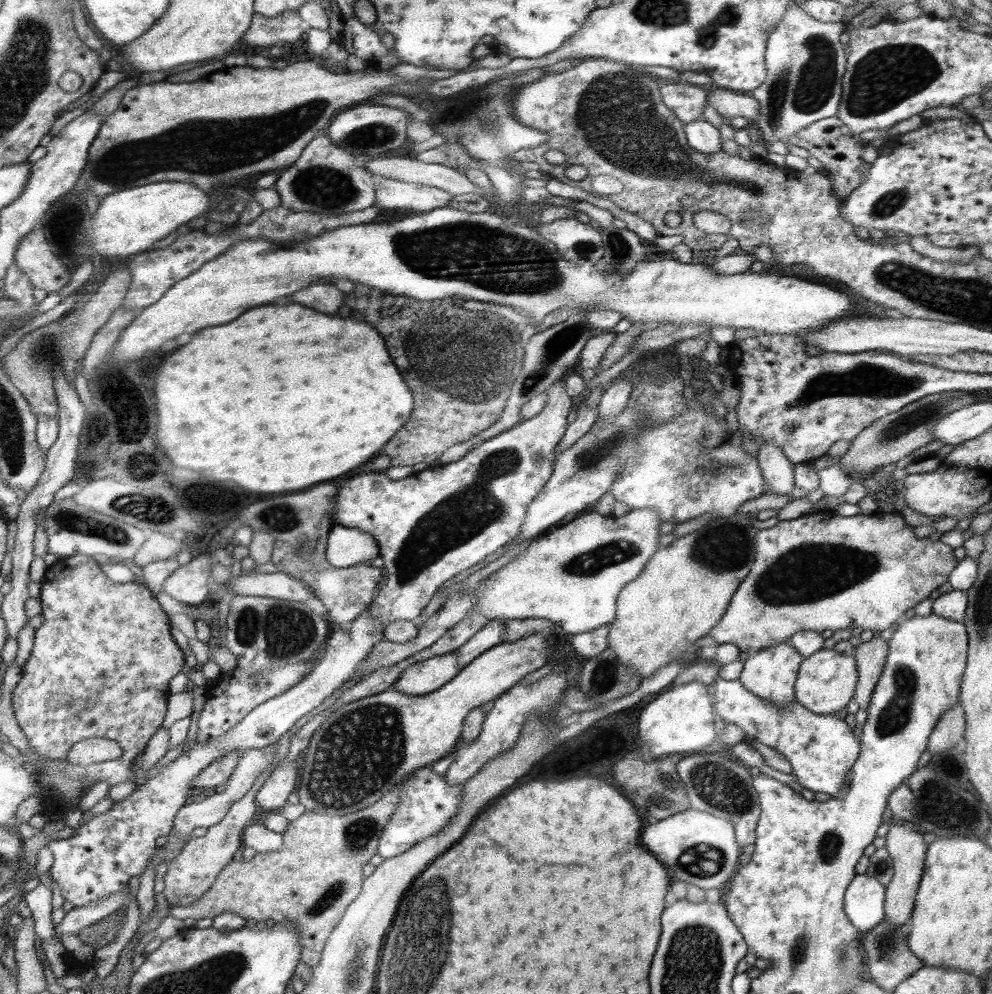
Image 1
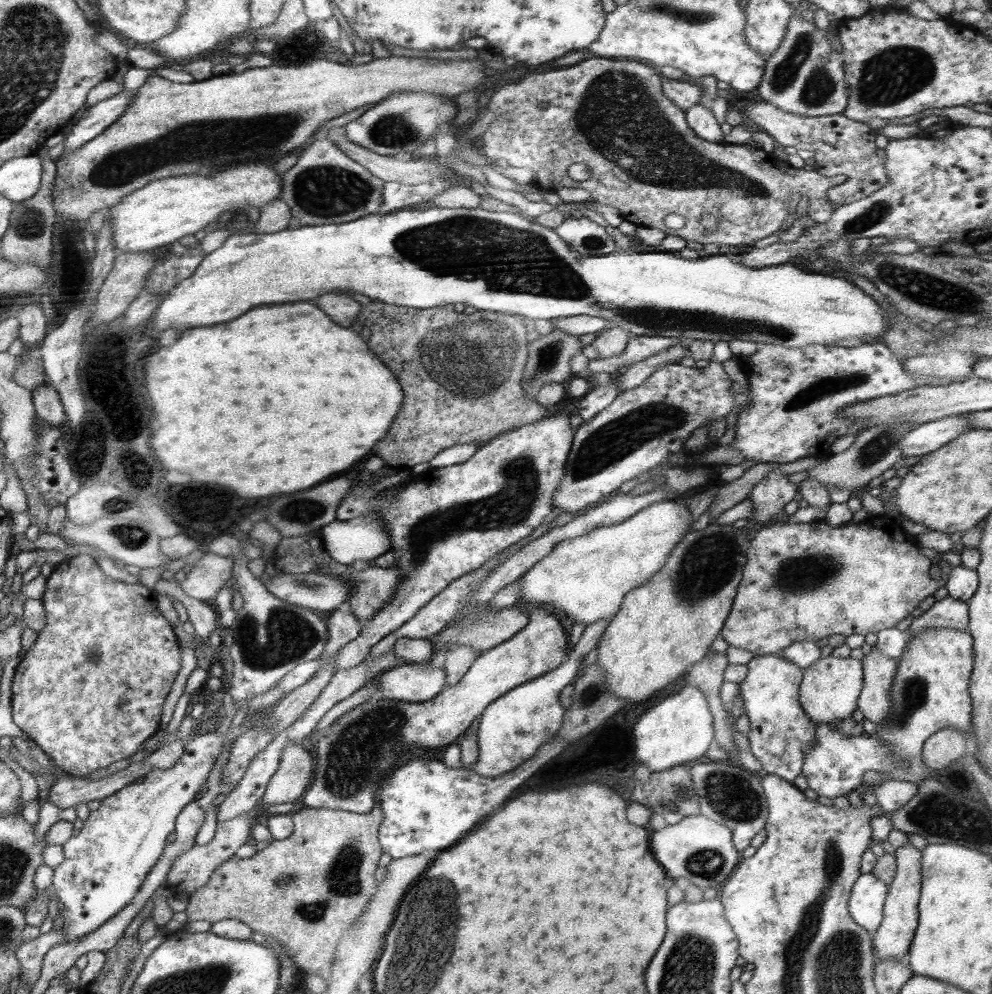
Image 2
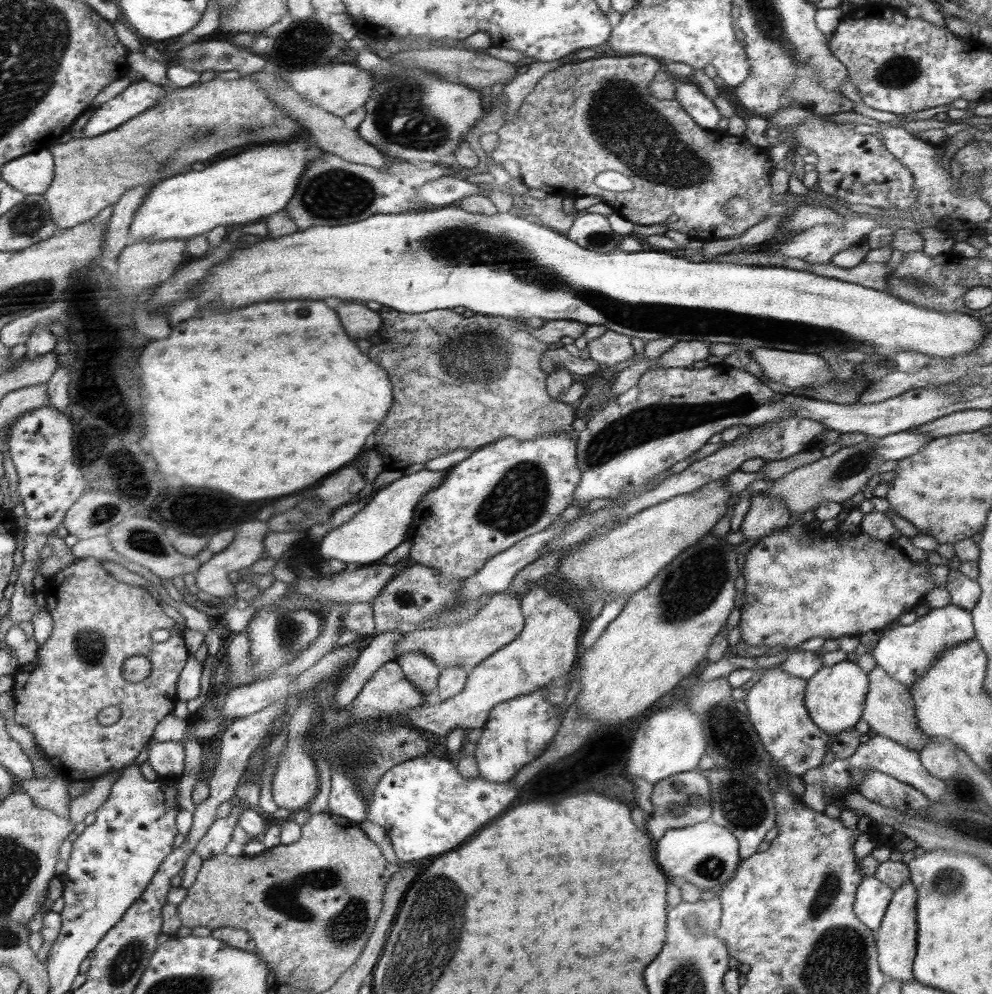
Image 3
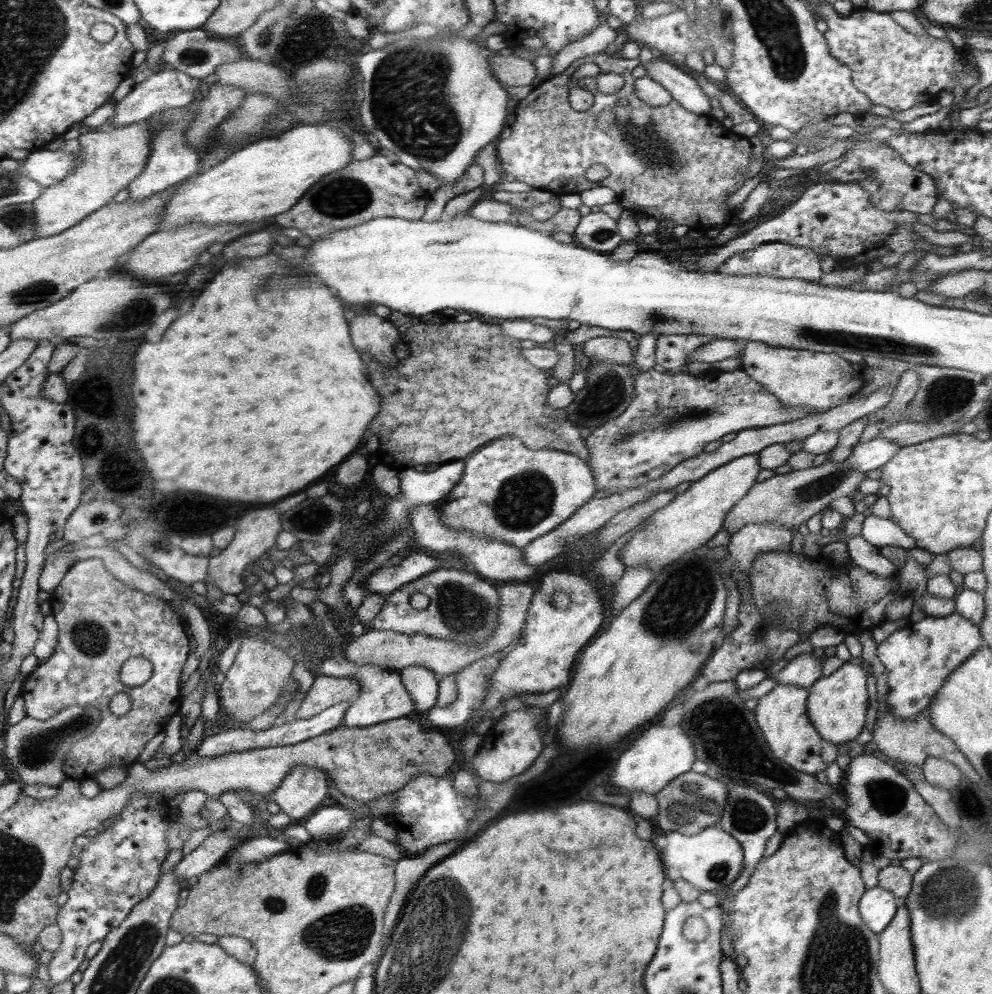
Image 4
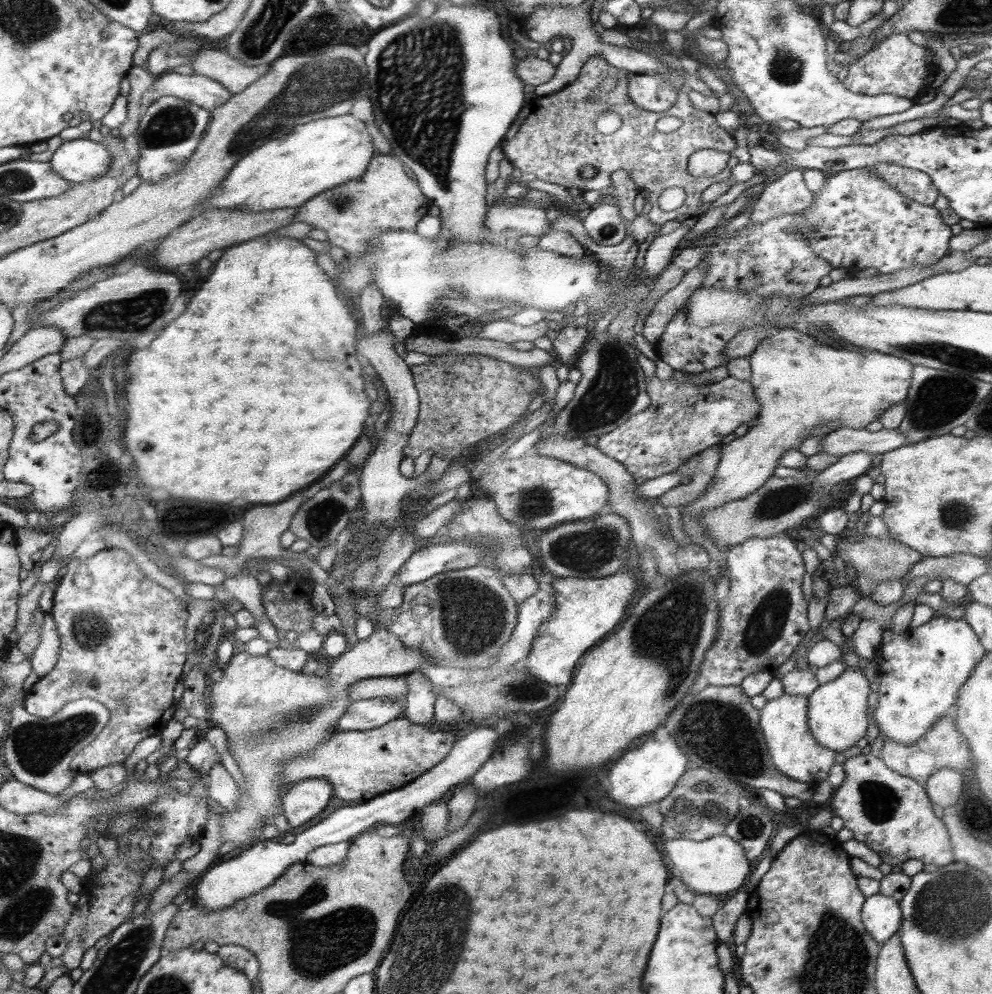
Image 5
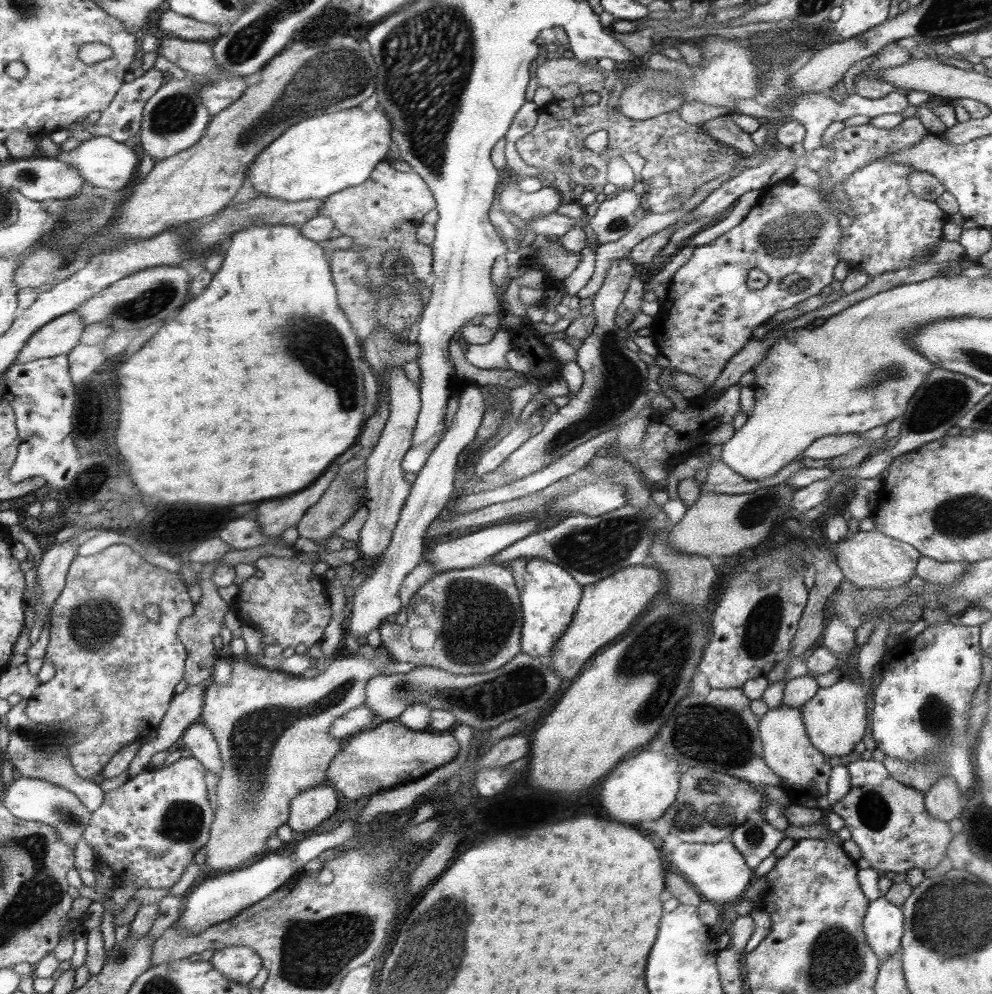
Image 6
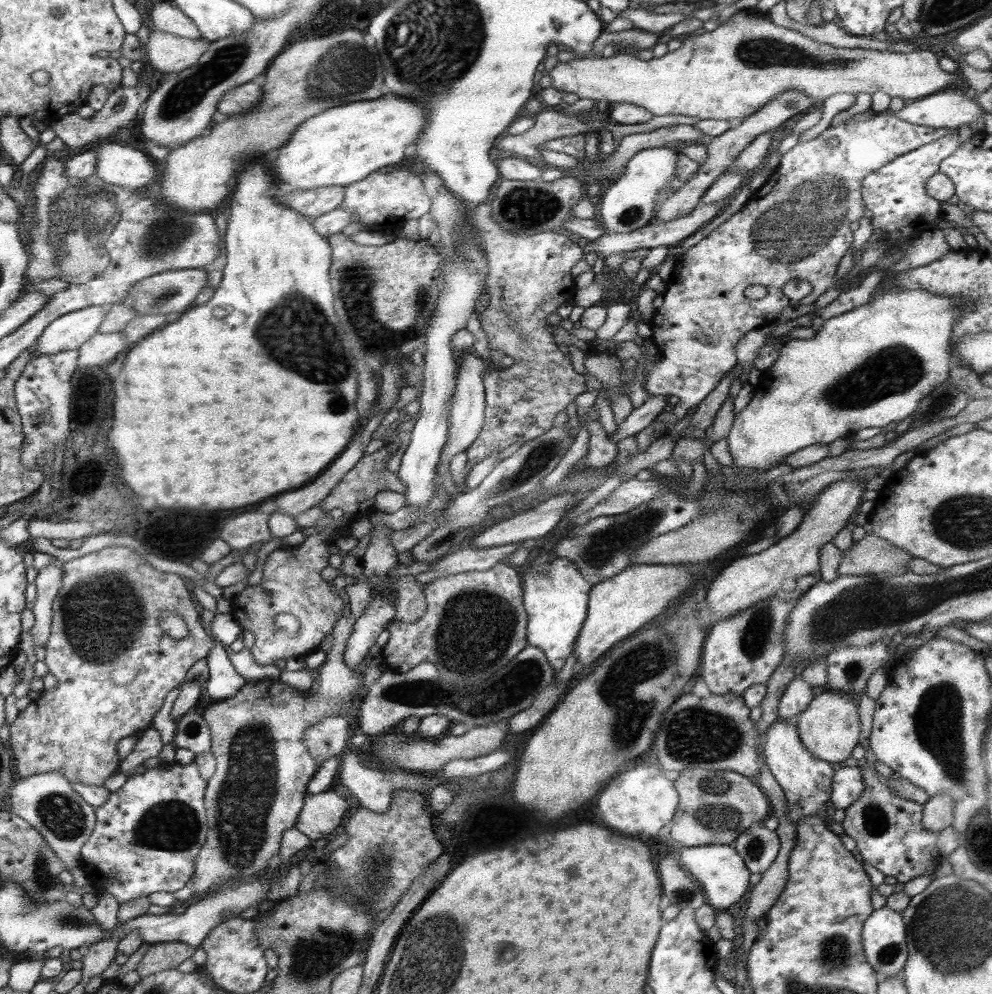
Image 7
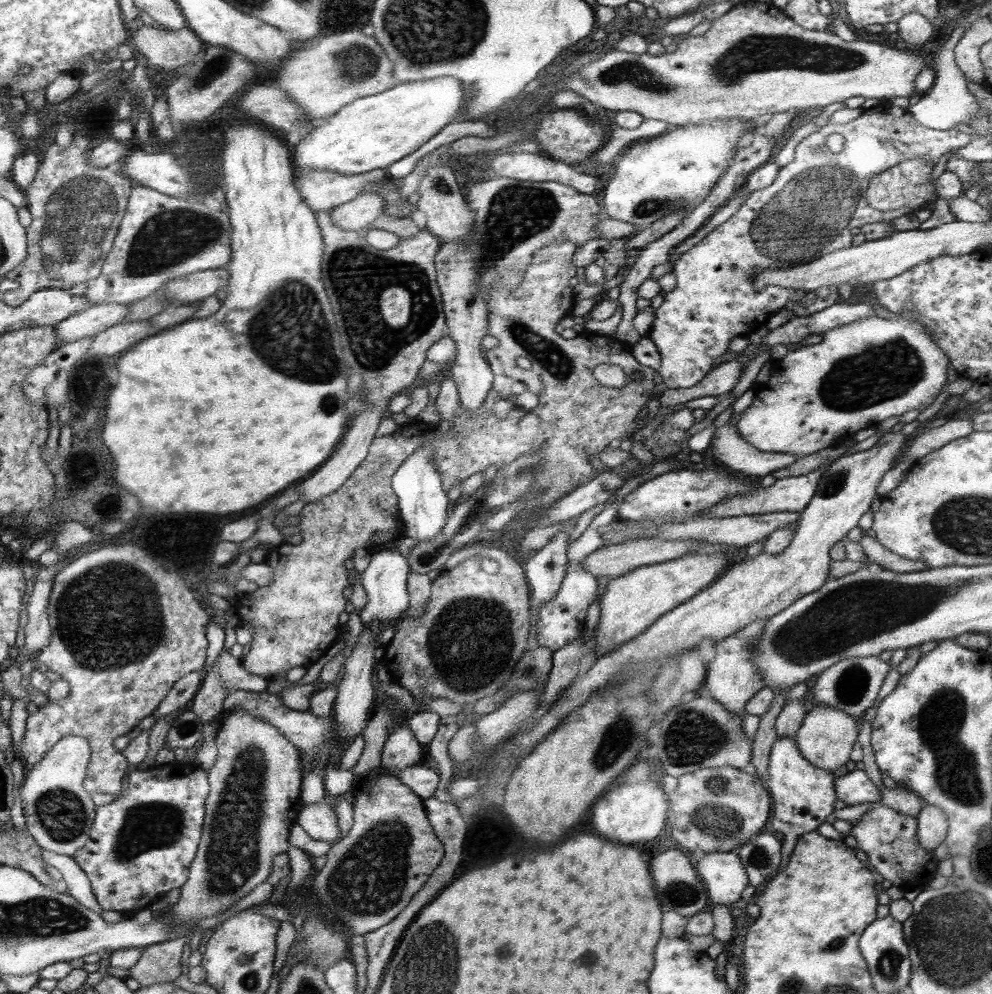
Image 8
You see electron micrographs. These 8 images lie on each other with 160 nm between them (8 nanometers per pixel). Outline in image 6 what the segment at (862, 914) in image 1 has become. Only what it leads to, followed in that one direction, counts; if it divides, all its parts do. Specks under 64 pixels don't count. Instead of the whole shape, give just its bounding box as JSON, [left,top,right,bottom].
[863,896,905,965]

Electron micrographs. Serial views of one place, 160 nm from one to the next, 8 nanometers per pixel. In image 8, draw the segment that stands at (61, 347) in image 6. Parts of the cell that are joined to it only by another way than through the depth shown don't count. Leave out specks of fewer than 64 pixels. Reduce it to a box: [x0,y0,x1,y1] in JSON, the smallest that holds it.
[56,303,129,346]

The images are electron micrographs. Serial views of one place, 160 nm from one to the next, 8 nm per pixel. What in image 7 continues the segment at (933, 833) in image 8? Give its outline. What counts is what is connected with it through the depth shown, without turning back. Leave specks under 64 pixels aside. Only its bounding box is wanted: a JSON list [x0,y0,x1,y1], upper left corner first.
[921,792,954,832]

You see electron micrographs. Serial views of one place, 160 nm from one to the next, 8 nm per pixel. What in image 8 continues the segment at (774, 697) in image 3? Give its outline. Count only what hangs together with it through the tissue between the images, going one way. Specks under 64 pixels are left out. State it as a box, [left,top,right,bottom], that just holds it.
[762,737,838,880]

